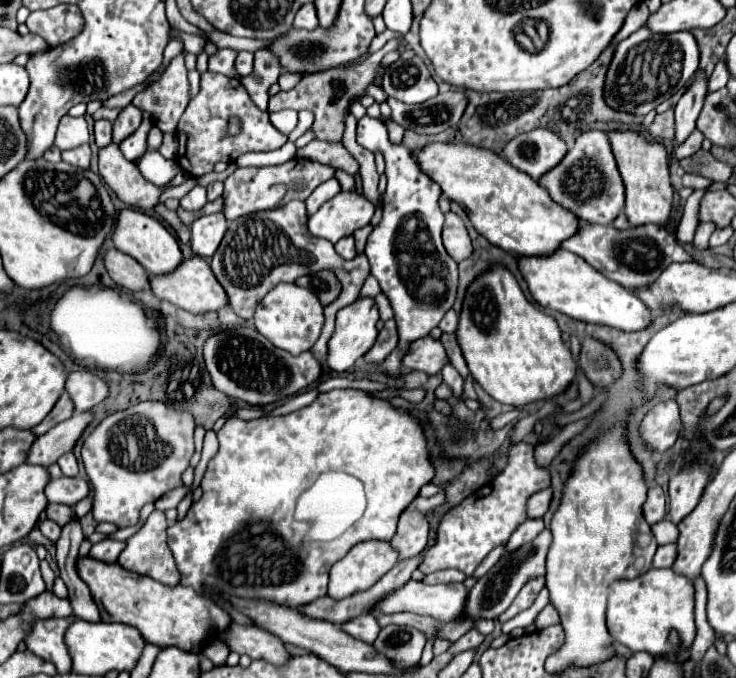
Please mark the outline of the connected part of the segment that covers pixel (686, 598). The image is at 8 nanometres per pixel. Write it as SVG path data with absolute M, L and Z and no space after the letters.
M651 567L637 579L619 579L609 585L607 631L615 641L629 647L633 653L649 651L651 655L663 655L673 651L667 639L669 631L677 629L685 637L685 649L689 649L695 637L693 593L693 583L671 569Z

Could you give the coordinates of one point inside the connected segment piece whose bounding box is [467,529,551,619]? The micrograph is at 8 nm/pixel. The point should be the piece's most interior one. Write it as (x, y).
(493, 593)

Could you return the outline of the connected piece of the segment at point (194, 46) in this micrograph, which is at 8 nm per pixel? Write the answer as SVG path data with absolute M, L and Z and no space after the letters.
M171 29L171 37L181 37L181 39L183 39L183 45L185 45L185 51L189 51L189 53L193 53L193 55L199 55L199 53L203 53L205 39L197 37L197 35L181 33L181 31L177 31L177 29Z

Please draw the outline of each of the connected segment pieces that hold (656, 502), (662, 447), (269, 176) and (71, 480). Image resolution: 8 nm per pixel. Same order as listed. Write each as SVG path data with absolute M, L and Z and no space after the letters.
M651 485L649 487L649 495L647 495L647 501L645 501L645 507L643 507L643 513L645 513L645 519L649 525L661 521L665 517L665 493L659 485Z
M657 403L641 425L643 439L647 447L651 447L657 453L663 453L675 445L681 433L681 417L677 403Z
M291 159L289 163L281 163L277 167L239 167L233 175L225 179L223 215L227 221L233 221L241 215L249 215L257 211L271 211L293 199L305 201L317 185L333 177L335 177L333 167L317 163L317 161L309 161L309 159Z
M61 477L53 479L45 487L45 495L51 503L65 503L65 505L75 505L79 499L87 497L89 493L89 483L79 479L79 477Z

